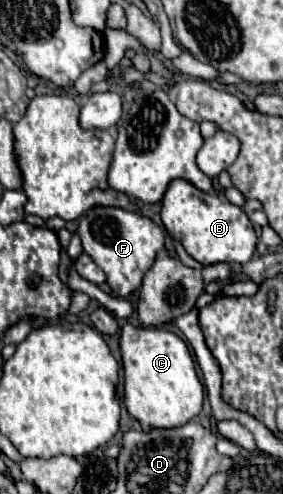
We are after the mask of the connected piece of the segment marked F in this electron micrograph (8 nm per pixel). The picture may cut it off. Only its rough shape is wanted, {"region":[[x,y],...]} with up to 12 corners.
{"region":[[95,207],[83,251],[127,297],[165,245],[149,217]]}

